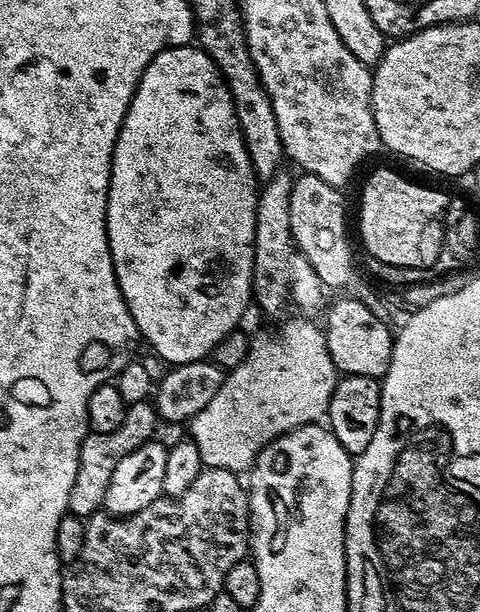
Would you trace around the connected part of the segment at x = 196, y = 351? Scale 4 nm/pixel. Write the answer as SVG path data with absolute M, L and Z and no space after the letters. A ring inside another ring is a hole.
M194 46L167 47L144 69L130 99L122 127L118 130L118 140L114 142L114 153L110 160L110 193L106 196L106 236L122 296L136 321L139 336L154 346L153 354L159 360L170 365L192 362L213 351L226 335L239 326L246 306L252 303L254 230L260 183L250 163L250 154L246 152L246 142L238 126L230 88L213 58Z

